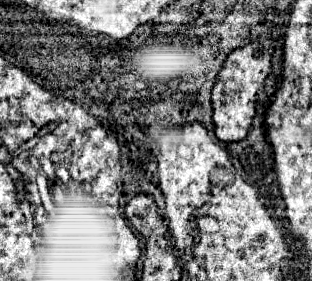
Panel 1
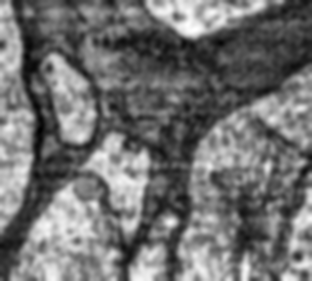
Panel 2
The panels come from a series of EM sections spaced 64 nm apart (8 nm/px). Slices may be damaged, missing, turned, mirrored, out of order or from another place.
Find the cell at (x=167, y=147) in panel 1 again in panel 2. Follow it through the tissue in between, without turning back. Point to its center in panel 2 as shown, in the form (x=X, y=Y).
(x=124, y=165)

